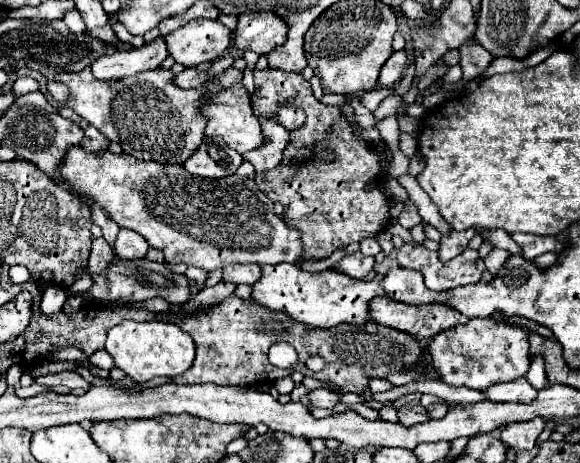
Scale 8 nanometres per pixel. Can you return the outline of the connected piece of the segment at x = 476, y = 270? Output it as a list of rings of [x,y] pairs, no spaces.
[[[402,245],[398,251],[400,267],[416,269],[424,275],[424,283],[432,291],[446,291],[460,285],[476,283],[482,277],[484,261],[478,257],[478,251],[466,249],[448,263],[438,259],[436,251],[426,249],[424,245]]]

